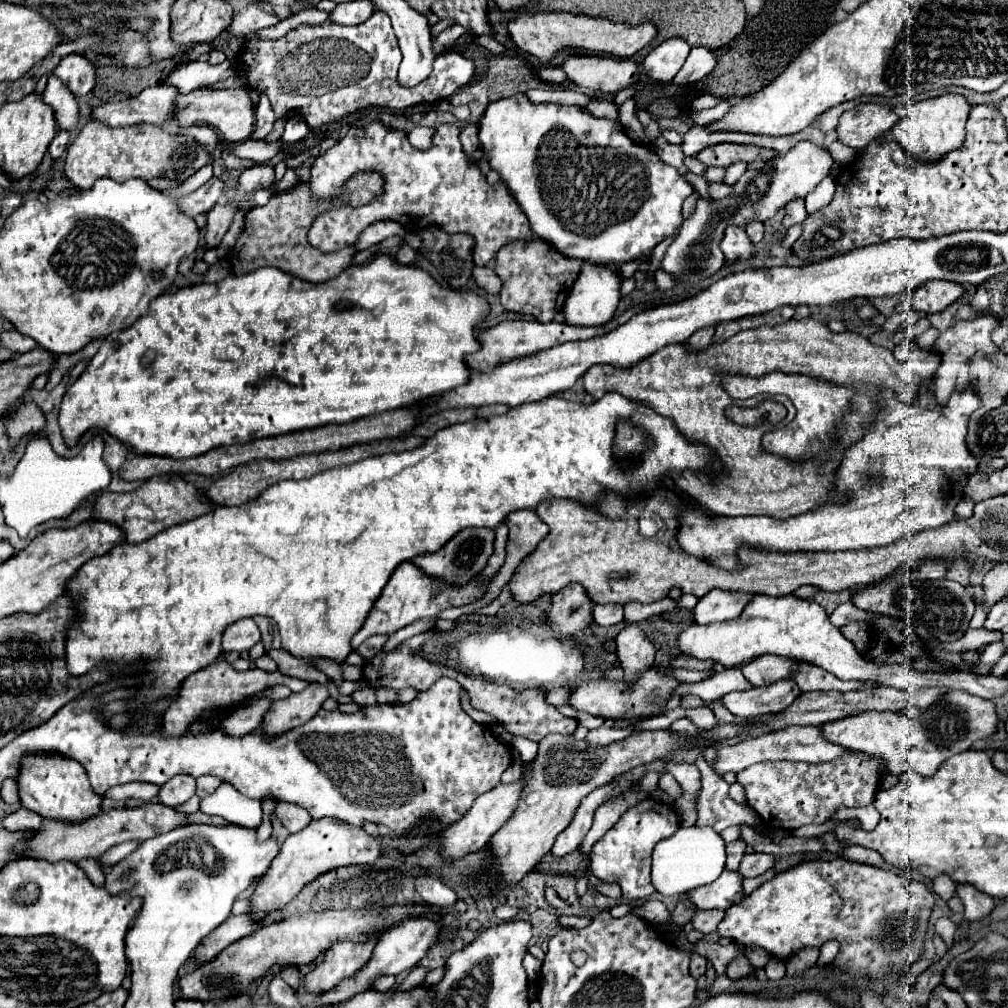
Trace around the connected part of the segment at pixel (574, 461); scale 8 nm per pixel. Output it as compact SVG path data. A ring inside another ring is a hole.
M609 393L603 399L591 403L591 405L583 405L583 403L573 403L567 401L563 397L549 397L549 399L541 399L537 403L521 403L513 409L509 409L505 415L491 415L487 419L471 419L465 423L457 423L457 425L449 425L441 431L437 431L433 437L425 439L425 443L417 449L411 451L403 451L403 453L387 453L381 457L373 457L373 459L365 459L361 463L353 463L353 465L343 465L343 467L335 467L323 473L313 475L311 479L303 479L303 481L291 481L285 479L281 483L273 483L273 487L267 487L265 491L261 491L261 495L257 499L251 499L249 503L243 503L239 507L217 507L197 519L191 519L189 523L181 523L177 527L169 527L165 531L161 531L159 535L155 535L153 539L147 539L139 545L129 545L129 543L121 543L115 545L109 553L105 553L103 557L93 557L91 561L87 561L75 575L73 579L67 581L67 595L73 599L73 609L77 611L73 627L67 629L65 633L65 661L67 661L67 671L69 675L87 675L93 665L101 665L101 667L109 667L109 671L115 675L117 671L121 673L123 667L131 669L131 665L143 661L145 665L141 667L141 683L137 685L137 695L133 697L131 707L127 709L127 713L133 717L129 721L127 731L129 733L153 733L157 731L157 725L161 723L161 715L153 711L153 705L157 701L167 701L171 697L177 697L181 691L183 681L197 673L199 669L211 665L219 655L221 655L221 635L223 631L233 625L235 621L243 619L243 617L255 617L255 615L263 615L263 617L271 617L277 627L279 627L279 635L281 635L281 647L291 653L293 657L303 659L307 665L313 665L317 659L331 659L335 663L345 663L347 655L353 651L351 649L351 637L363 627L373 603L379 599L383 587L387 585L391 573L405 561L411 561L417 555L425 555L425 553L433 553L439 551L453 535L457 535L461 529L465 527L489 527L489 529L497 529L507 513L519 511L519 509L535 509L539 501L547 499L547 497L554 498L569 498L581 499L583 503L593 503L601 513L607 515L621 515L621 511L625 511L625 493L631 495L639 495L643 491L651 491L657 489L661 485L661 481L665 477L669 477L669 473L673 471L683 471L683 469L697 469L697 471L705 471L707 463L713 465L713 473L715 475L719 471L719 459L713 459L713 453L705 447L705 445L695 445L689 441L681 441L679 431L675 431L675 427L671 425L669 419L657 415L651 409L641 409L637 405L633 405L629 399L621 397L619 393ZM619 417L627 417L631 419L635 425L643 427L645 433L649 433L651 441L647 443L647 451L641 457L641 461L637 465L633 463L625 463L625 465L617 465L615 457L613 457L613 437L615 437L615 423ZM607 491L607 497L603 497L601 493Z

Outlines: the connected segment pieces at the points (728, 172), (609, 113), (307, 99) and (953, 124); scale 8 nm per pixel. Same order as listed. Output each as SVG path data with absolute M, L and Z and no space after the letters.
M733 163L729 169L725 169L725 177L723 177L723 183L725 185L733 185L747 169L747 163Z
M591 99L587 105L583 105L583 111L599 117L611 117L611 119L619 119L617 109L619 107L613 105L611 101L601 101L601 99Z
M377 11L365 23L343 27L335 23L319 23L319 25L299 25L291 29L287 35L279 39L259 39L249 37L243 41L239 55L237 55L237 71L247 77L247 85L259 93L265 93L271 101L271 109L275 119L285 119L289 111L295 111L309 127L321 127L327 123L343 121L351 113L365 109L365 107L391 107L391 109L405 109L419 103L435 103L445 97L451 97L459 87L469 83L475 75L473 61L465 59L459 53L441 53L433 63L433 75L425 79L425 83L405 89L397 83L397 69L401 63L401 49L397 45L397 37L393 33L390 18Z
M941 95L935 99L919 101L909 107L907 119L899 121L891 129L891 135L905 149L911 161L933 163L961 147L961 143L965 141L965 121L967 121L969 109L971 105L961 95Z

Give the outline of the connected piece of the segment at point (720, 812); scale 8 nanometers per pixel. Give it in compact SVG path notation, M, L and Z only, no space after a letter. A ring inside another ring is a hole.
M699 755L695 761L703 777L703 795L699 801L699 819L697 825L709 825L715 831L723 831L735 823L755 825L757 813L749 805L739 805L729 797L729 783L719 777L705 761L705 755Z

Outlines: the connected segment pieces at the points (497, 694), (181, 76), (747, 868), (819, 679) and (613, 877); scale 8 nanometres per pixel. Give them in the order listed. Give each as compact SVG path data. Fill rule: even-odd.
M473 679L473 691L471 691L473 707L493 715L511 735L523 735L531 741L541 741L549 733L561 733L571 735L577 729L577 721L563 717L553 705L549 705L543 697L541 689L527 689L527 691L515 691L505 685L495 683L483 683L481 679Z
M225 59L221 65L209 65L205 61L189 61L177 65L165 83L179 87L181 93L187 93L191 89L199 89L201 85L213 85L219 81L225 81L235 73L235 61Z
M749 853L749 855L743 855L743 861L739 865L739 873L743 877L759 877L767 869L771 869L773 863L775 863L773 855L767 855L767 853Z
M809 665L809 667L801 667L801 675L797 675L797 679L793 679L801 691L857 691L857 689L865 689L869 687L869 683L861 683L861 681L841 681L835 675L829 675L827 671Z
M643 799L635 807L627 809L621 819L607 831L607 835L591 851L591 873L621 887L621 897L627 901L649 897L655 887L651 885L651 851L657 841L677 831L677 813L671 805L663 805L655 799Z

